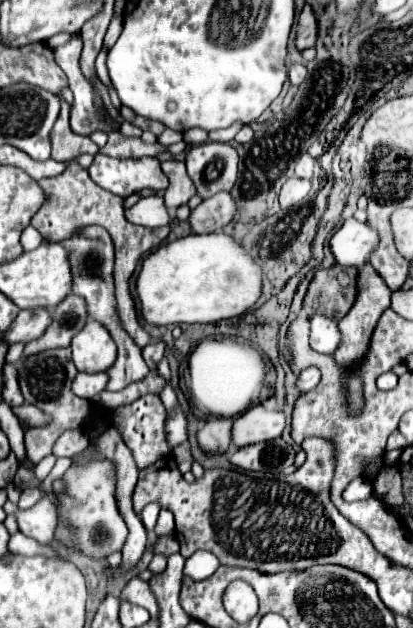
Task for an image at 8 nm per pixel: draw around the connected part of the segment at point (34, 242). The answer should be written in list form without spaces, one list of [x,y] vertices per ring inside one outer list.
[[[28,225],[28,227],[22,231],[22,247],[24,247],[24,251],[30,251],[30,249],[38,247],[40,243],[42,243],[42,235],[40,235],[32,225]]]

